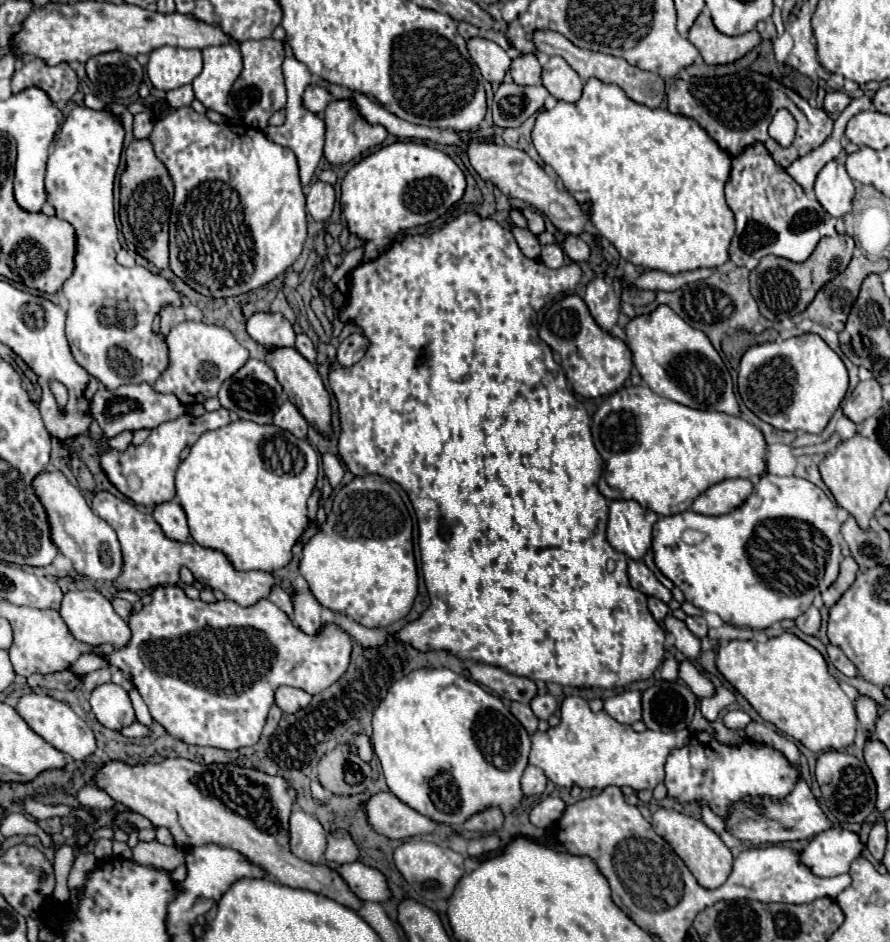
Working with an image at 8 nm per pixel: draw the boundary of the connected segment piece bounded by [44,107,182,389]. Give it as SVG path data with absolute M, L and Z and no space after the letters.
M74 107L66 117L64 125L60 127L60 133L56 135L54 151L48 157L48 169L44 179L48 203L54 205L56 217L66 219L76 231L74 273L62 285L62 293L68 299L66 337L78 365L82 365L92 377L104 383L106 389L116 389L126 383L144 383L144 381L154 385L154 381L168 367L169 357L164 339L152 331L152 321L164 305L174 305L174 307L182 305L182 295L174 289L174 285L168 279L150 273L146 267L128 269L116 261L116 251L120 243L118 243L118 229L114 223L112 187L120 163L122 141L124 141L122 123L116 121L108 111Z

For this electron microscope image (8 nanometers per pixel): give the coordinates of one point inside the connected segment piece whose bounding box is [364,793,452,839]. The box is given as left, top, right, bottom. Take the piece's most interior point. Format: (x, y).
(386, 814)

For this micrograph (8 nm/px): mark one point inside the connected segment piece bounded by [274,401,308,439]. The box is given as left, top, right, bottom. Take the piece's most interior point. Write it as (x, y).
(288, 417)

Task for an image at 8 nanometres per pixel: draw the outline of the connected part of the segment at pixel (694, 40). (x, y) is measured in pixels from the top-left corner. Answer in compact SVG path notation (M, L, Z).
M700 13L694 25L690 27L688 41L700 51L702 59L708 65L722 65L722 63L734 63L736 59L752 51L760 43L760 33L752 29L744 35L728 37L714 27L712 17L708 13Z

